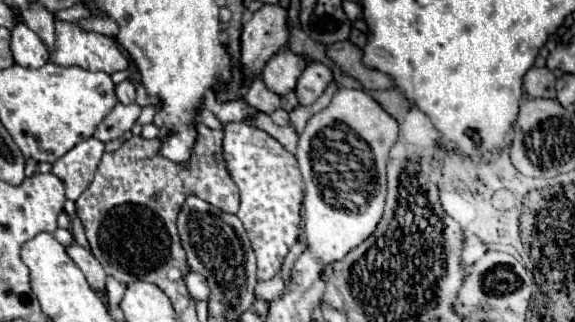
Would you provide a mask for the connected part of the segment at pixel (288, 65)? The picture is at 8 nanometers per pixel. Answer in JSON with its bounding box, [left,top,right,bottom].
[262,50,302,94]

